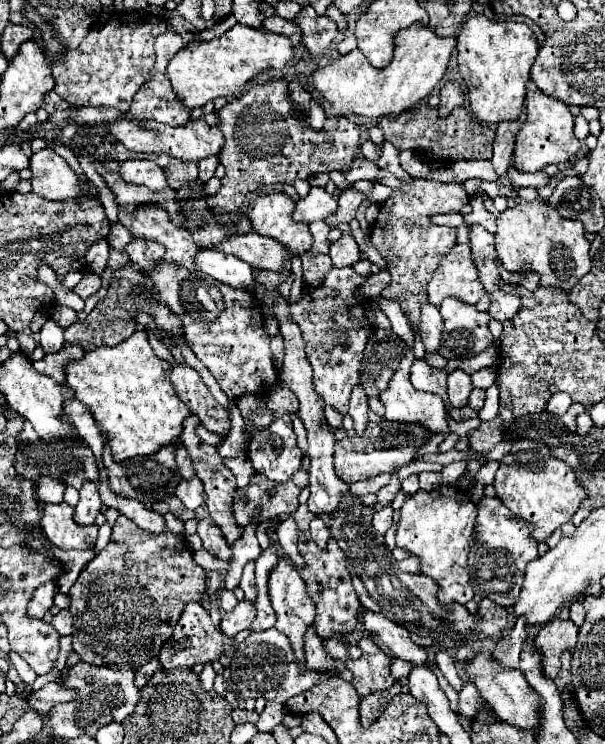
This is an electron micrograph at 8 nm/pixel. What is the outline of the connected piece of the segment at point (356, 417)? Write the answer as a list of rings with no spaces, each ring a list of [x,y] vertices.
[[[357,384],[353,388],[351,402],[349,402],[349,414],[351,414],[353,422],[355,422],[357,434],[361,434],[361,430],[365,430],[365,426],[367,426],[367,394],[361,388],[361,384]]]

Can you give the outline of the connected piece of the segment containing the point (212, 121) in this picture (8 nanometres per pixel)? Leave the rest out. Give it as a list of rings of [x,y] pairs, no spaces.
[[[215,112],[203,114],[200,119],[190,120],[177,128],[165,126],[159,122],[149,122],[149,120],[115,120],[109,124],[109,134],[133,152],[165,152],[179,160],[201,160],[211,154],[219,154],[223,146],[223,134],[219,130],[220,123]]]

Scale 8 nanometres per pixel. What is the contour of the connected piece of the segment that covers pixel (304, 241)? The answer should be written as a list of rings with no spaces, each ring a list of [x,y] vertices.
[[[285,192],[259,194],[245,210],[251,226],[257,234],[277,238],[287,246],[291,254],[303,254],[311,248],[311,234],[307,224],[295,224],[293,214],[295,202]]]

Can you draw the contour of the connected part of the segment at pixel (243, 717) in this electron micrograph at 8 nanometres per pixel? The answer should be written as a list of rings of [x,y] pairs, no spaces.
[[[233,708],[233,722],[243,724],[243,722],[255,722],[259,714],[255,710],[245,710],[245,708]]]

